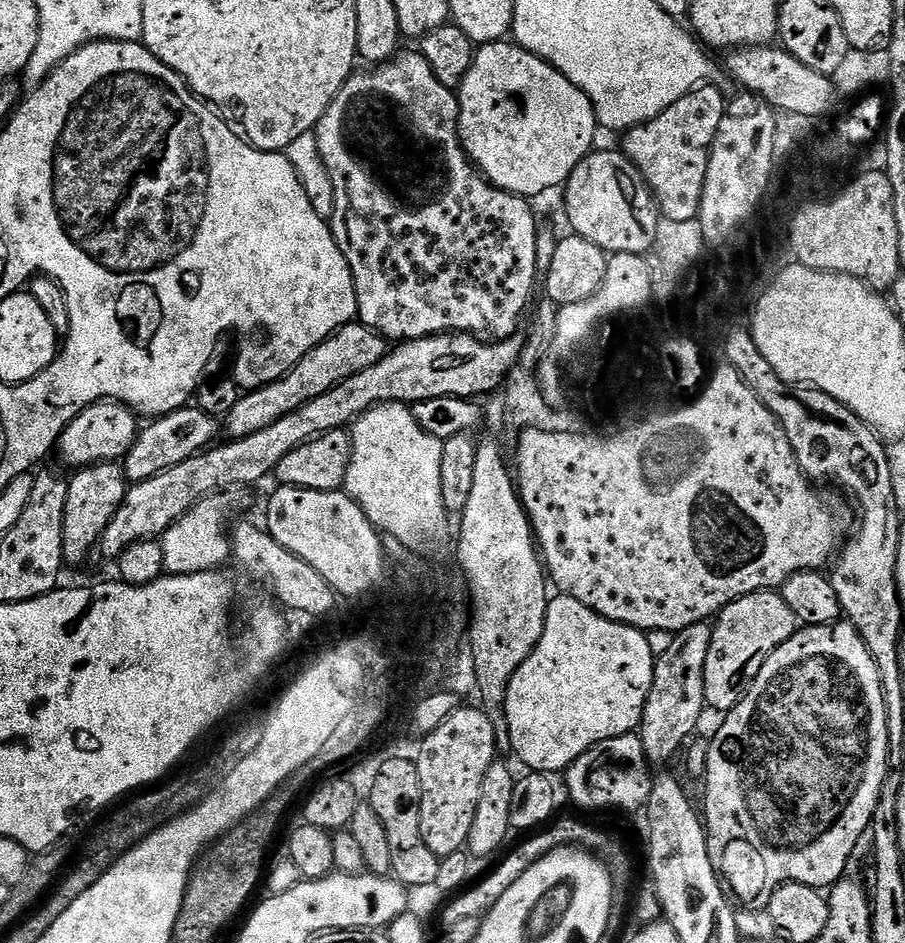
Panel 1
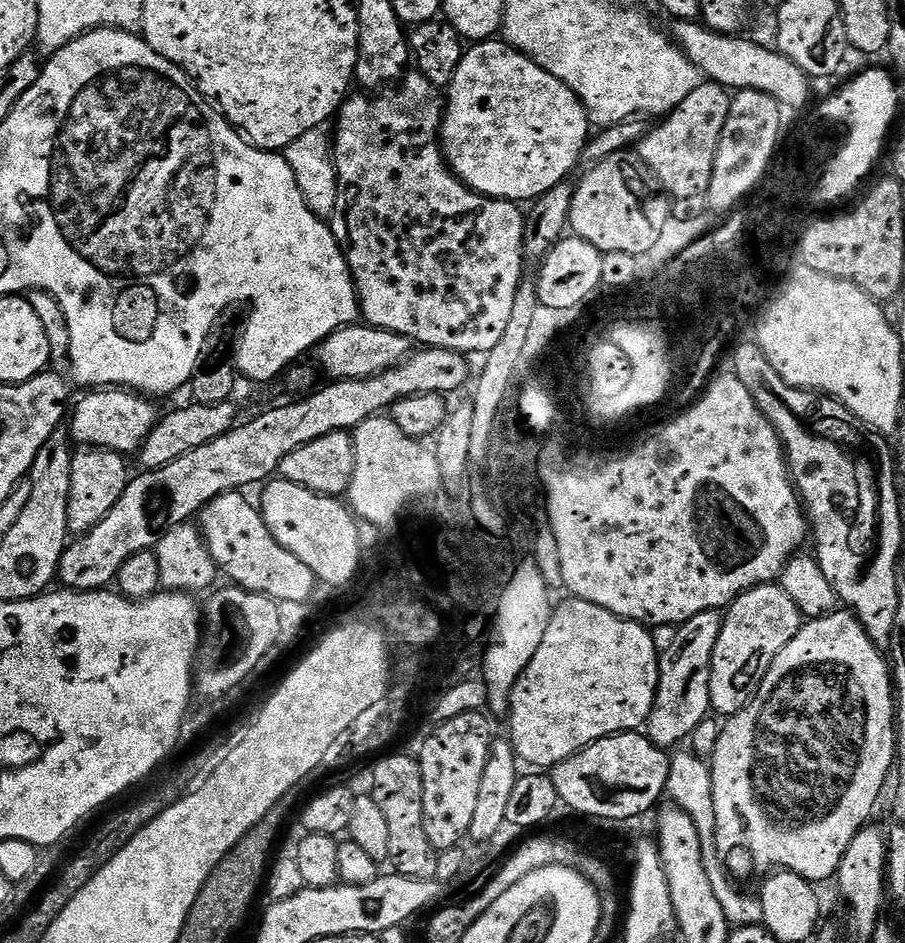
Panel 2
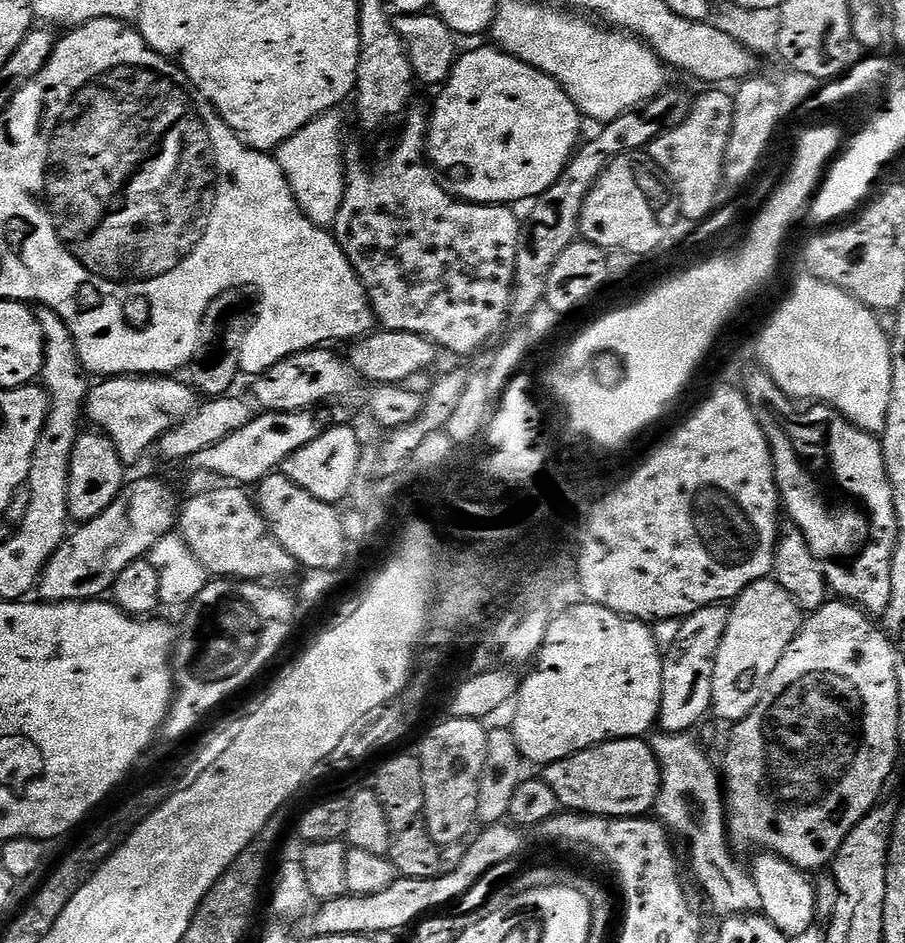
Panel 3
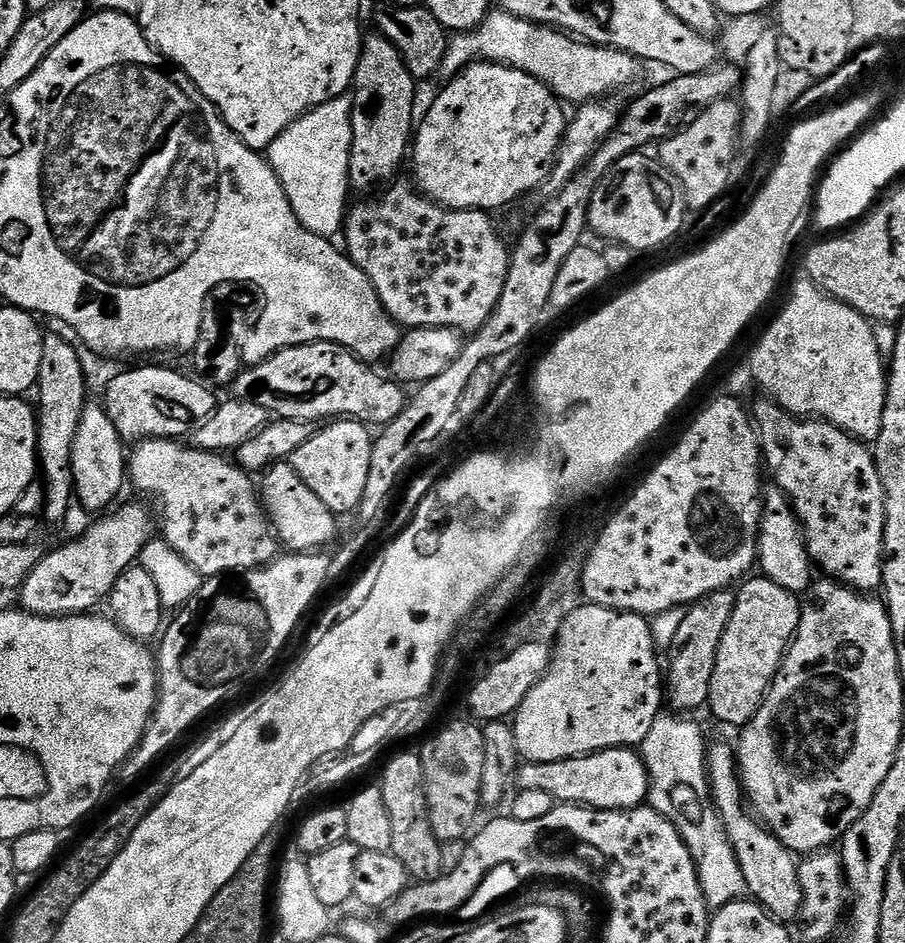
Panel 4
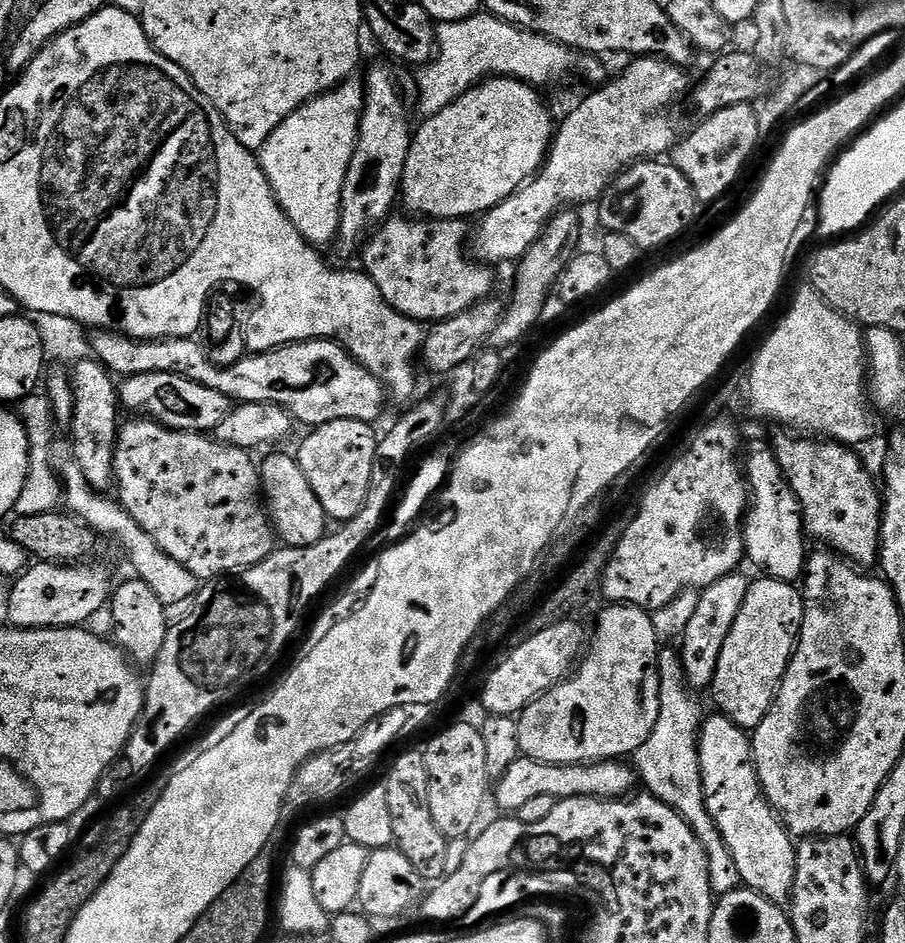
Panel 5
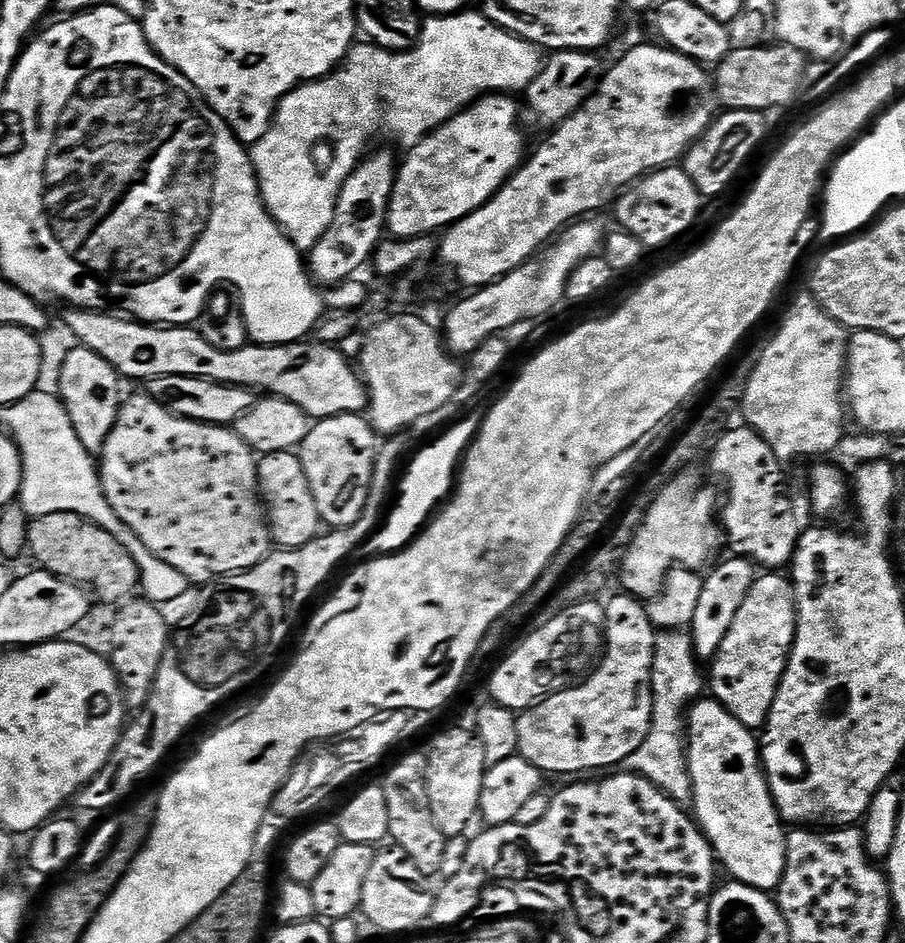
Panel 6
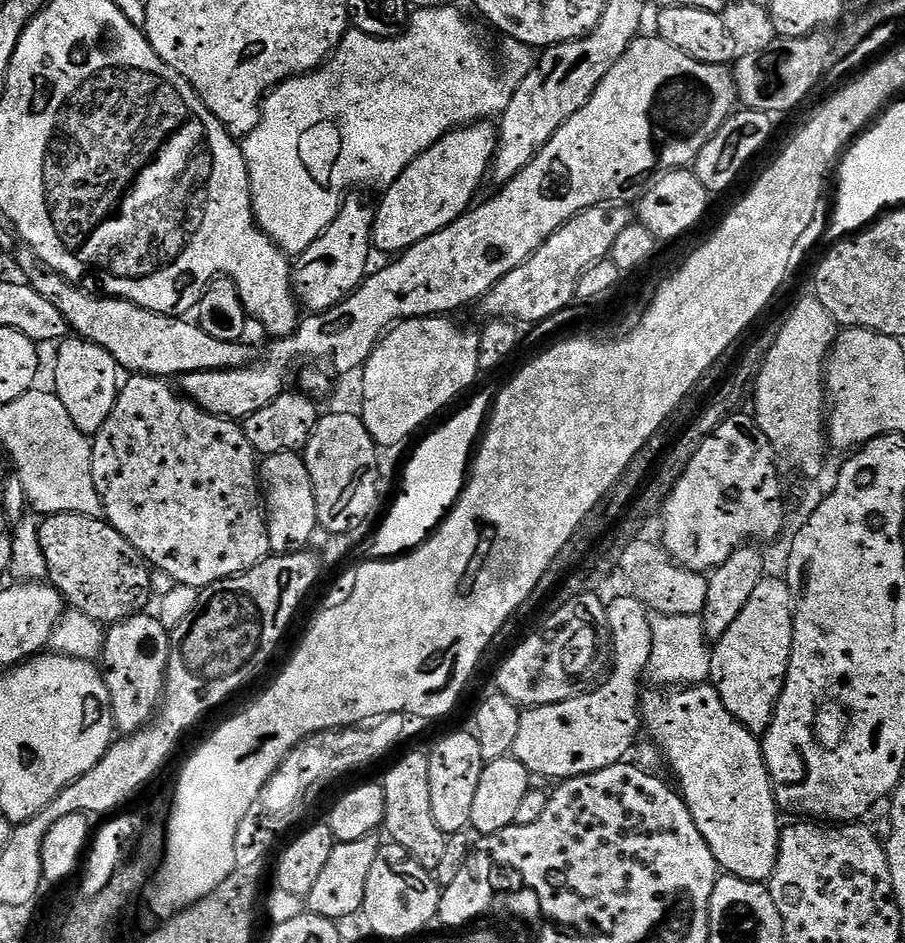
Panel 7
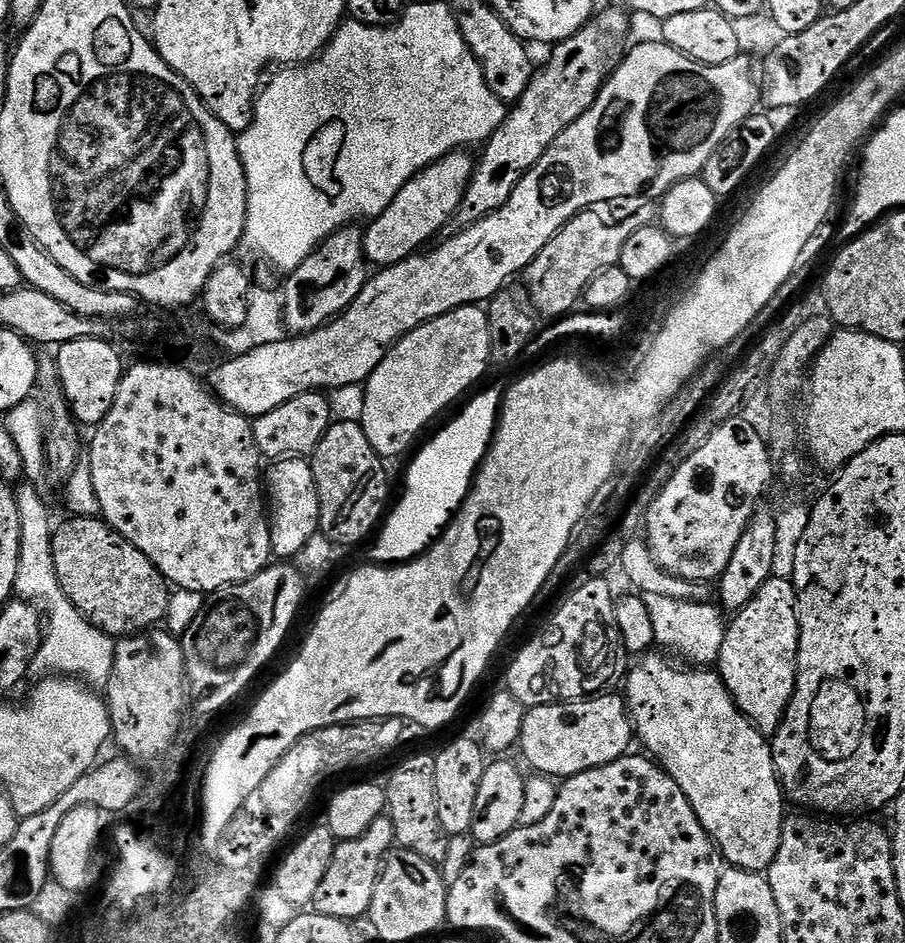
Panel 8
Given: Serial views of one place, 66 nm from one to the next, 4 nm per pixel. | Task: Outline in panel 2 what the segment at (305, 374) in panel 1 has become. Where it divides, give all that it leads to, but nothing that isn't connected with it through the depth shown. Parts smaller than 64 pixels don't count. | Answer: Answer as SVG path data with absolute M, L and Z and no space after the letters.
M363 322L347 324L337 332L332 332L314 349L315 363L328 375L329 381L333 380L361 380L382 374L394 366L407 360L413 351L413 341L405 336L387 332L381 328L371 327Z

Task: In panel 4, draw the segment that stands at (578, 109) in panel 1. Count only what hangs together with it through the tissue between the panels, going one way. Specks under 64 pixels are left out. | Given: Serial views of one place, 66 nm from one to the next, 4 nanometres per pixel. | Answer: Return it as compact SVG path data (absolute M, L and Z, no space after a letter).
M477 62L468 65L458 76L453 76L447 81L448 85L437 94L424 116L424 121L419 121L414 132L414 139L410 145L410 168L416 175L414 184L429 200L440 204L443 208L471 208L473 210L493 210L504 208L507 204L515 202L519 196L535 190L539 184L543 185L552 175L552 165L556 162L556 153L560 150L560 143L564 141L566 116L564 120L565 105L548 89L538 78L526 74L522 70L510 67L509 64L494 64L491 62Z

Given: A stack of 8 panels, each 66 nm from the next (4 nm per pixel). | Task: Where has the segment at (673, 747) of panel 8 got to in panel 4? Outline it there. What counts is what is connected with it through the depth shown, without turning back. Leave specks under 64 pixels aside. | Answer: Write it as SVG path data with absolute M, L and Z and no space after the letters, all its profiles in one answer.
M730 743L716 744L707 749L708 780L712 784L712 801L728 831L730 842L736 851L738 866L746 878L748 896L766 909L771 916L781 922L795 921L802 906L802 886L798 882L798 860L790 849L772 835L755 815L746 811L746 798L740 785L740 775L736 763L736 750Z

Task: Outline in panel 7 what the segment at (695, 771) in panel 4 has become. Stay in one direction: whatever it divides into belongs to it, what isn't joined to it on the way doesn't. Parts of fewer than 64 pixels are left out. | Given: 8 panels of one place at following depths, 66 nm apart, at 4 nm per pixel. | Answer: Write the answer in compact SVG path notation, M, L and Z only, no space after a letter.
M659 614L651 617L652 622L652 654L650 668L656 671L656 680L668 686L704 686L712 679L713 645L704 628L700 616L690 614Z

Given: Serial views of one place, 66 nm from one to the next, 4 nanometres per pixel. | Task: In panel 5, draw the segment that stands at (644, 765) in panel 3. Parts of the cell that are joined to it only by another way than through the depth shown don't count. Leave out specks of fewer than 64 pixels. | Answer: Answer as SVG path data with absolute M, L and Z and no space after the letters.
M522 754L510 765L510 770L506 770L506 774L495 781L494 800L496 796L497 806L504 811L501 813L515 814L523 804L542 794L550 794L558 802L575 796L619 800L627 797L635 789L632 788L635 784L638 784L635 771L620 760L597 760L595 764L547 764Z

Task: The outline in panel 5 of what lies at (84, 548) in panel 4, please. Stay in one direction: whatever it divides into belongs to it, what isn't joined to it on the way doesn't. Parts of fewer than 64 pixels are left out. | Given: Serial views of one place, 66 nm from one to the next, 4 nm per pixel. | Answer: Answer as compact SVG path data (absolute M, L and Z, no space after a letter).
M36 562L27 570L15 577L12 593L8 596L7 623L14 628L74 628L87 625L88 619L95 612L105 611L110 600L110 584L108 588L108 572L93 562L77 562L71 564L49 564Z

